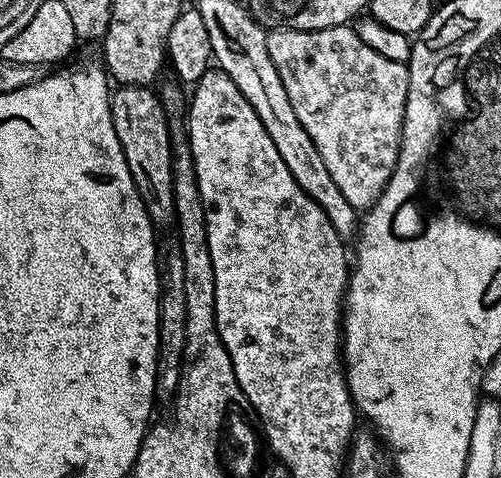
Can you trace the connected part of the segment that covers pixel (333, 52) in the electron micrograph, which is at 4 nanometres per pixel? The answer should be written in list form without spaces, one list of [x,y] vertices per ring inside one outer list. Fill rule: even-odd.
[[[350,24],[328,29],[273,29],[268,32],[269,59],[285,83],[285,95],[301,119],[301,127],[309,131],[309,139],[321,151],[333,183],[341,187],[341,195],[349,199],[356,211],[366,211],[375,204],[389,183],[399,158],[399,144],[403,138],[403,120],[409,95],[407,66],[394,62],[363,43]]]

